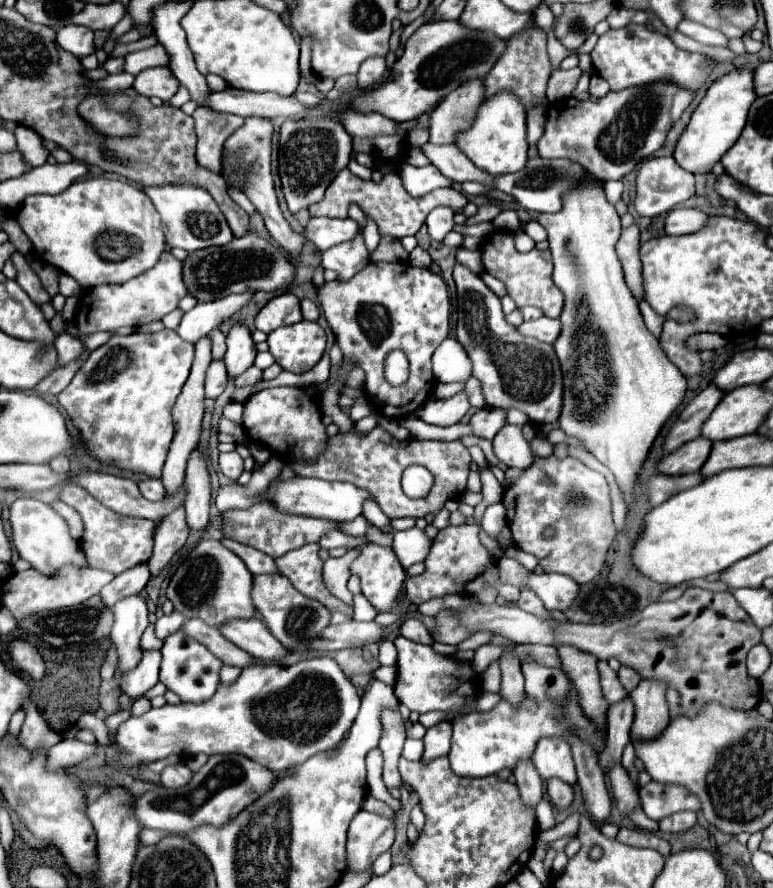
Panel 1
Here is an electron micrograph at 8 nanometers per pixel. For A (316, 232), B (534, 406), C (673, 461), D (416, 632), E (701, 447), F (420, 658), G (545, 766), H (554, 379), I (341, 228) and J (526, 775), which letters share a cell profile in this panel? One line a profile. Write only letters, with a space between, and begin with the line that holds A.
A I
B H
C E
D
F
G
J

